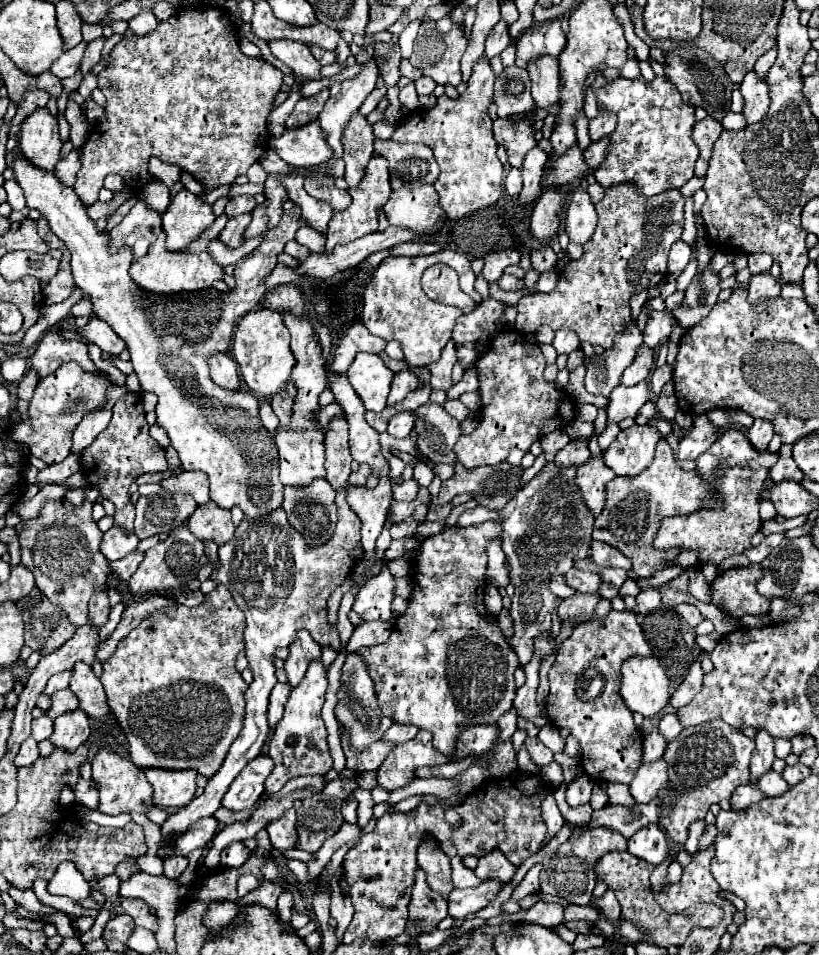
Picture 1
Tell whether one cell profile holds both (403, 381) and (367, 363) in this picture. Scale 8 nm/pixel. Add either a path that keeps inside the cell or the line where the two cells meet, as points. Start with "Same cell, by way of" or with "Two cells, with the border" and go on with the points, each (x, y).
Two cells, with the border (387, 407), (387, 397), (389, 396), (391, 385), (394, 381), (394, 376), (396, 376), (397, 373)

